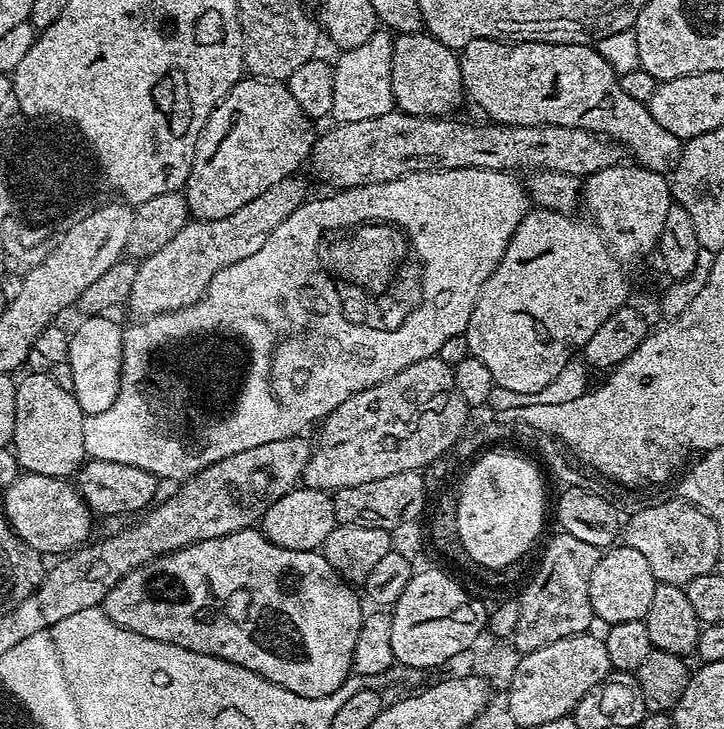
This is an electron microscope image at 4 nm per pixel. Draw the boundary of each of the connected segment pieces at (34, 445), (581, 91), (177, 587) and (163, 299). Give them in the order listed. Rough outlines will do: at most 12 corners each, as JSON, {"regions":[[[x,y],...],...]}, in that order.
{"regions":[[[47,371],[17,383],[11,447],[25,473],[85,463],[84,412]],[[475,40],[489,121],[570,126],[671,173],[684,144],[591,44]],[[255,527],[138,566],[103,610],[302,694],[366,608]],[[303,175],[226,218],[189,219],[139,261],[127,307],[147,318],[204,298],[309,199]]]}

